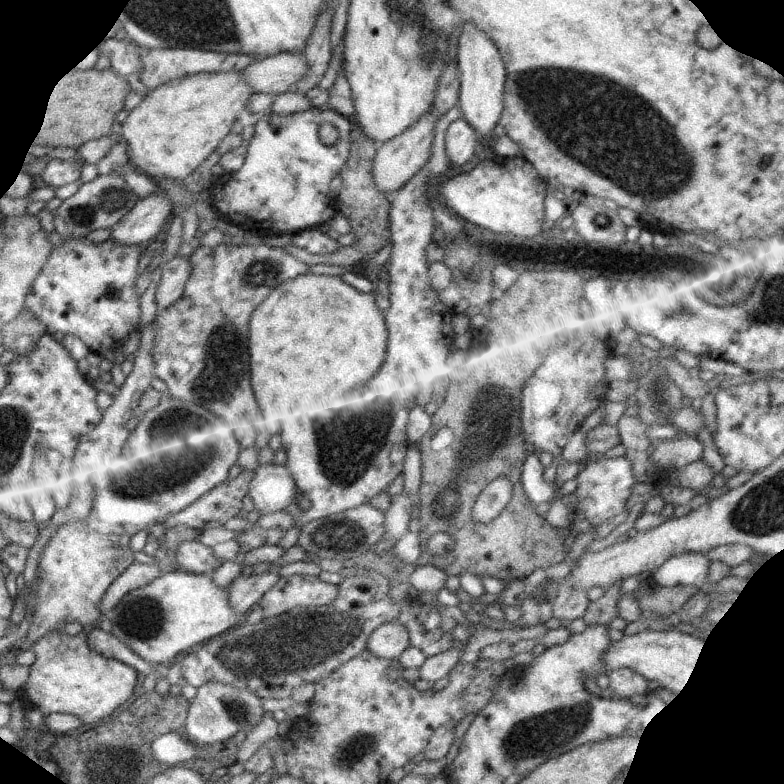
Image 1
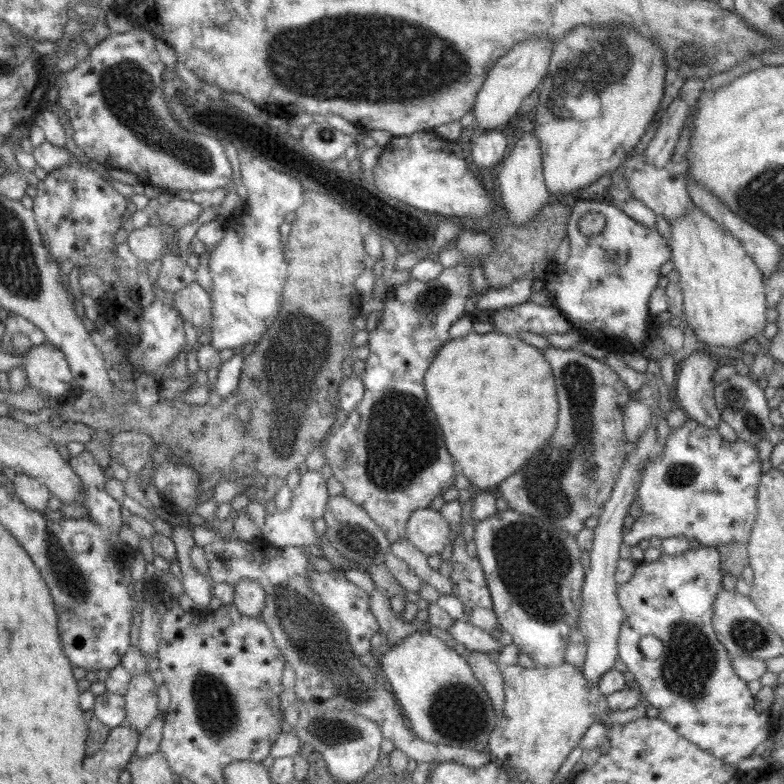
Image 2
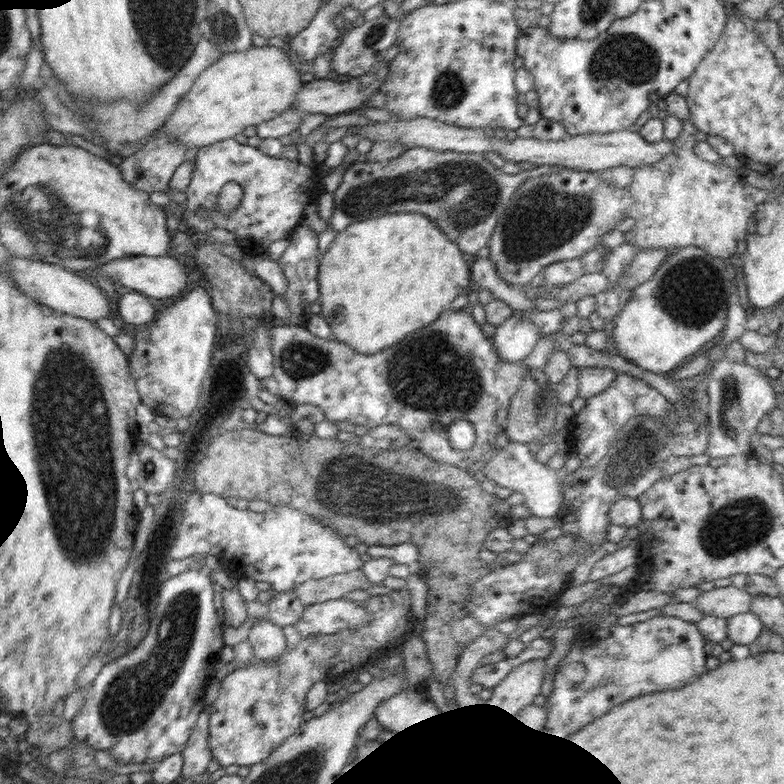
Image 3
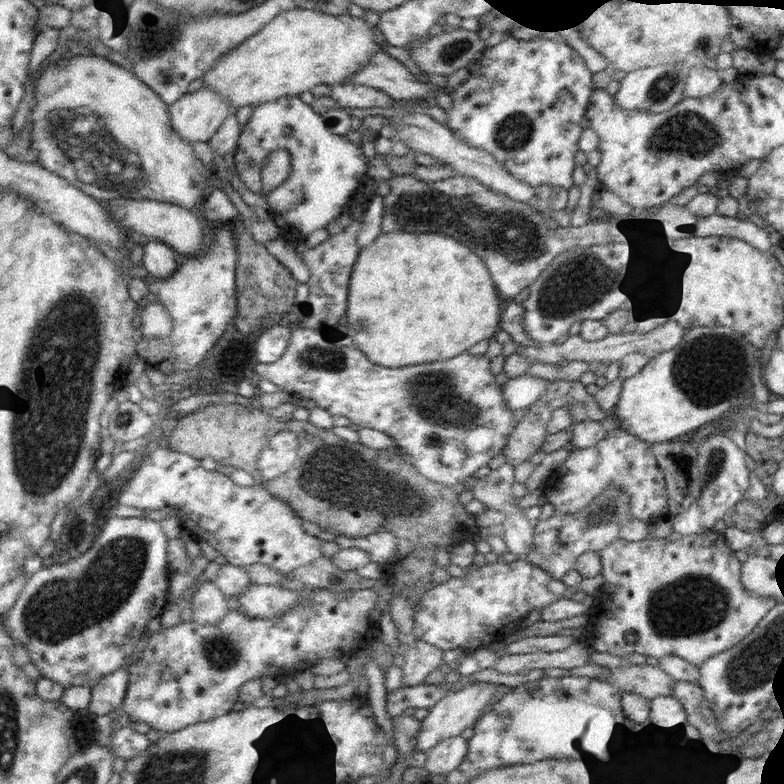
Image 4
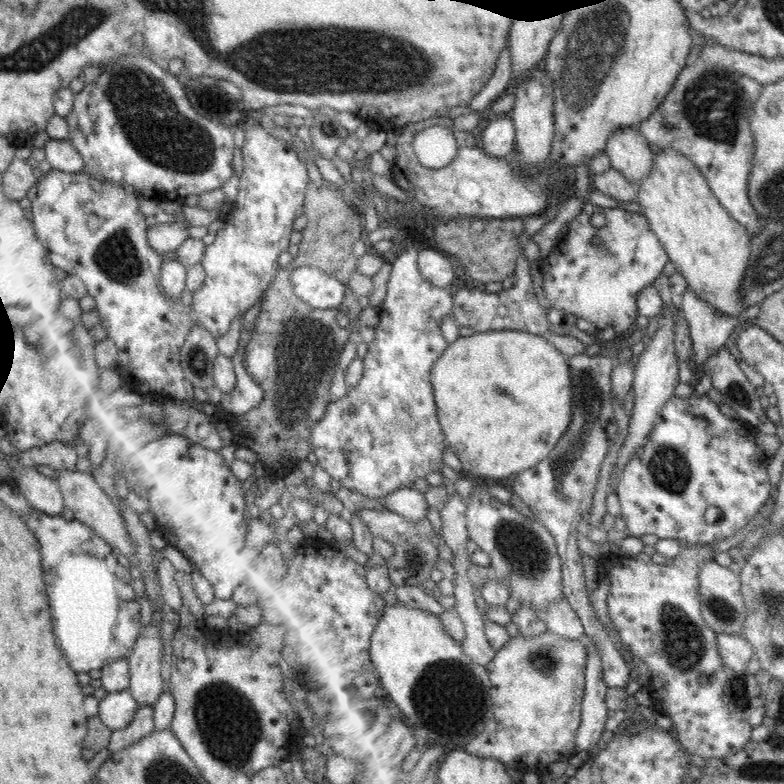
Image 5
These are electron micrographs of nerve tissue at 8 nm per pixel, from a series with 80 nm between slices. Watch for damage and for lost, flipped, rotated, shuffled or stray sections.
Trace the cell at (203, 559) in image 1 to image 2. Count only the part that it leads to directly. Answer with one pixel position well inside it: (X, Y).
(463, 633)

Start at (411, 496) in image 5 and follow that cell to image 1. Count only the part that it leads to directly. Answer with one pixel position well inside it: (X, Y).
(272, 489)

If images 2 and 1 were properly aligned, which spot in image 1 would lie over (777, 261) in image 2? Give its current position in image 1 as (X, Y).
(157, 61)

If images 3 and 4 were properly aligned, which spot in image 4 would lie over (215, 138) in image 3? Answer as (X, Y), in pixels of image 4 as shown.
(277, 91)

